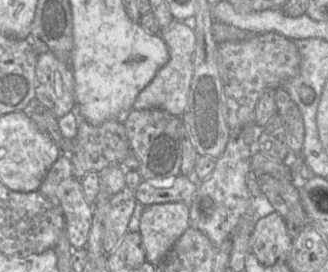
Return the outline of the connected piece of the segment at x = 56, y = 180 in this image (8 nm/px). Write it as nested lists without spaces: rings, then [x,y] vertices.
[[[61,154],[47,172],[40,192],[59,205],[66,221],[66,235],[73,248],[84,248],[93,220],[93,207],[85,200],[81,179],[73,174],[70,158]]]

